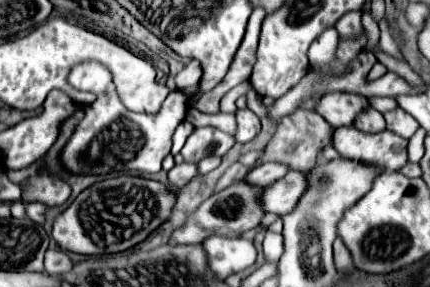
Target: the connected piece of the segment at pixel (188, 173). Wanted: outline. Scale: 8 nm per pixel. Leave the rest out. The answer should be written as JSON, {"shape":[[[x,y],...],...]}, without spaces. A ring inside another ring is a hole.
{"shape":[[[181,163],[181,165],[175,165],[175,167],[167,173],[167,181],[169,181],[171,187],[181,189],[181,187],[187,185],[195,175],[197,175],[197,167],[195,167],[195,165],[191,165],[191,163]]]}

